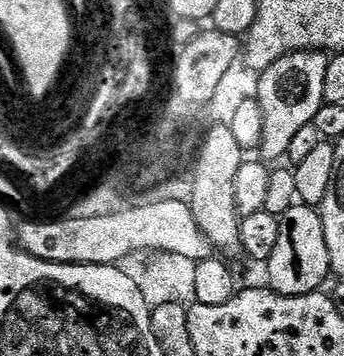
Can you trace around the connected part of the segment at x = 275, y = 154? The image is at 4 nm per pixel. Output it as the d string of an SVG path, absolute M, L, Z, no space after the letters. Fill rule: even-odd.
M294 51L281 57L281 61L273 61L273 65L260 74L256 99L264 117L264 135L258 150L264 160L282 160L299 130L314 123L324 105L327 61L328 56L321 51Z

